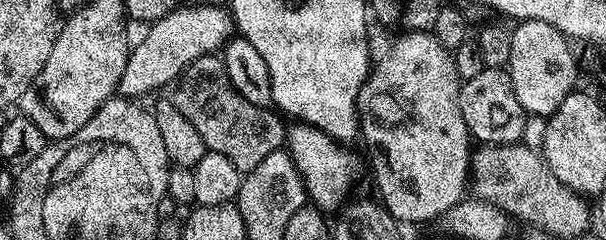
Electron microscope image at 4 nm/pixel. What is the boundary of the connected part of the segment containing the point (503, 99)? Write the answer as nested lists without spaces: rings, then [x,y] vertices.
[[[483,68],[478,75],[462,81],[459,86],[459,109],[468,132],[480,145],[517,144],[524,139],[528,113],[524,112],[513,90],[511,75],[501,68]]]

